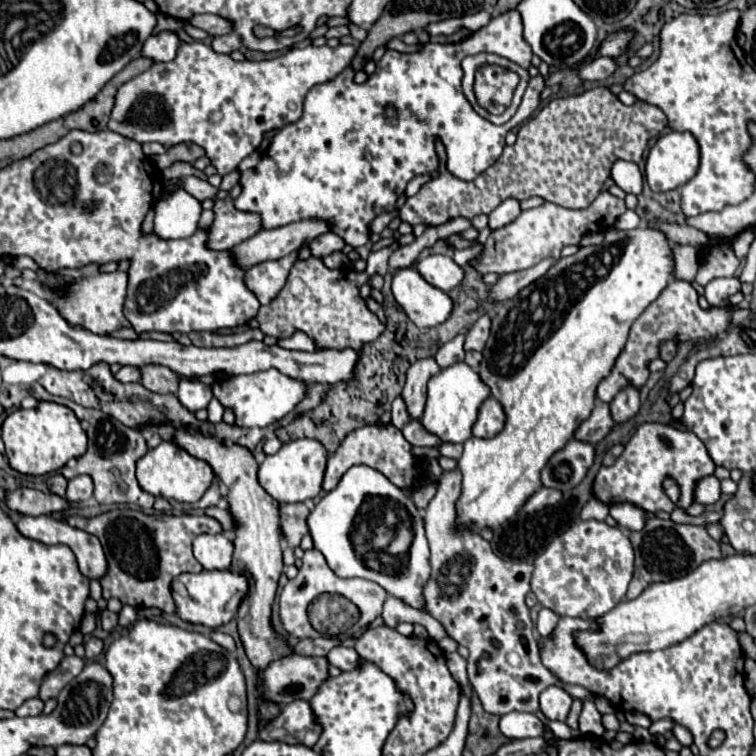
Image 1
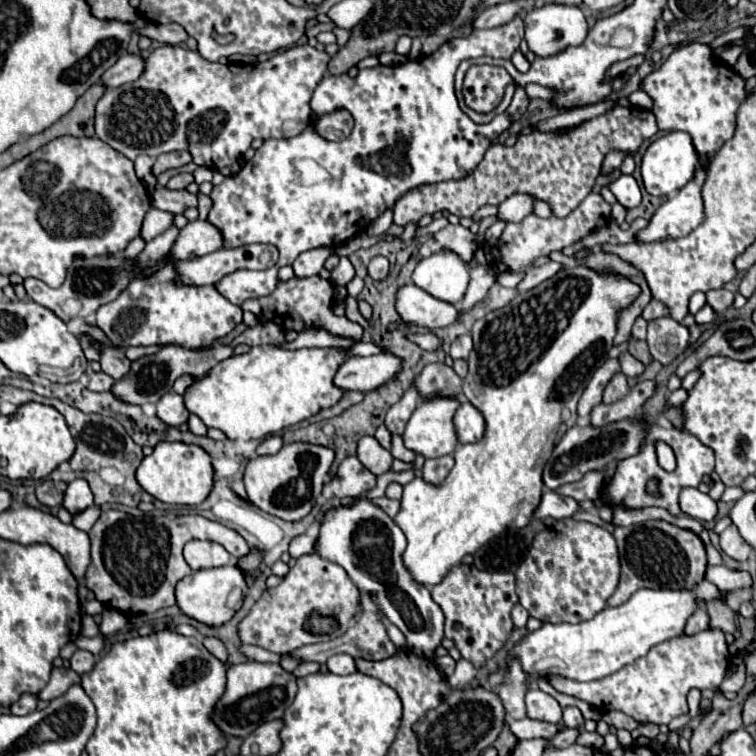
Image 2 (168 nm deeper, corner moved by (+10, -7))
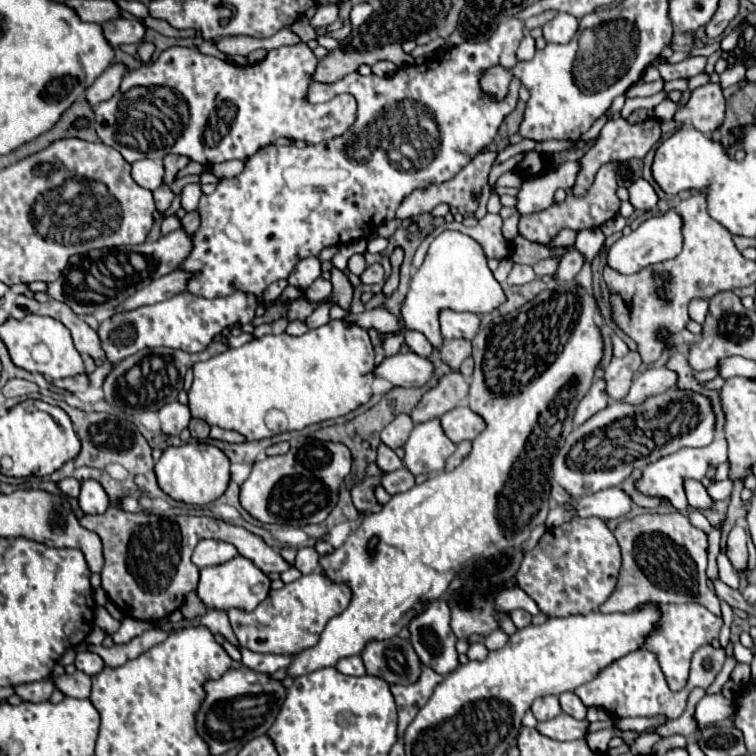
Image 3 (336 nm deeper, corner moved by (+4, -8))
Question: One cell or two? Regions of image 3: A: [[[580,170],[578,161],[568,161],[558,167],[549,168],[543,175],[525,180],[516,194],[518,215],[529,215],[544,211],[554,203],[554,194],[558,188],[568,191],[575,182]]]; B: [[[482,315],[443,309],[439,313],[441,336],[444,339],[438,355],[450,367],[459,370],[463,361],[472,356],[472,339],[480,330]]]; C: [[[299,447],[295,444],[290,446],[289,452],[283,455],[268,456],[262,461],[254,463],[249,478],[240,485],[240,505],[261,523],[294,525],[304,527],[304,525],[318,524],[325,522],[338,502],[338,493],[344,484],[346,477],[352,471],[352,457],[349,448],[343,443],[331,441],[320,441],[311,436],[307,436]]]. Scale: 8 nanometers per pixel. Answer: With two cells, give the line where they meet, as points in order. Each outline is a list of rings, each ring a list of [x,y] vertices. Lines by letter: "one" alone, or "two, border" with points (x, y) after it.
A: one
B: two, border (444, 340), (460, 337), (471, 340)
C: one

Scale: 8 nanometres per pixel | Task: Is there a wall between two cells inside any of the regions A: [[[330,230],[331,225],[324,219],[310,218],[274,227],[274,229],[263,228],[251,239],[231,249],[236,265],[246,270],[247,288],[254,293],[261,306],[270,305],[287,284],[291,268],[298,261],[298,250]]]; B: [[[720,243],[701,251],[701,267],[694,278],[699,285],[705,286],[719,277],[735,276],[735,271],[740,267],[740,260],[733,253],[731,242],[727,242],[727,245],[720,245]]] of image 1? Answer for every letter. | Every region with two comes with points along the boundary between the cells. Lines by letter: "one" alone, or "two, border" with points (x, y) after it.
A: two, border (297, 251), (294, 250), (273, 260), (258, 262), (245, 269)
B: one

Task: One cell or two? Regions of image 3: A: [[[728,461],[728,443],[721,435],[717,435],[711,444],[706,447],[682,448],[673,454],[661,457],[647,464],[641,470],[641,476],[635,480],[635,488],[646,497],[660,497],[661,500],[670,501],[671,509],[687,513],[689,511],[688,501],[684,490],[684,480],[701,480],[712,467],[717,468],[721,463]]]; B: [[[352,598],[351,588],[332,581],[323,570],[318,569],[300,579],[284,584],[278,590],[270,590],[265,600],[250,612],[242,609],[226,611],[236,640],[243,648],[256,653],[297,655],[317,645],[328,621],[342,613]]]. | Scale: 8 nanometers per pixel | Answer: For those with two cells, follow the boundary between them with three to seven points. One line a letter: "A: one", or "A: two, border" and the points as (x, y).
A: one
B: one

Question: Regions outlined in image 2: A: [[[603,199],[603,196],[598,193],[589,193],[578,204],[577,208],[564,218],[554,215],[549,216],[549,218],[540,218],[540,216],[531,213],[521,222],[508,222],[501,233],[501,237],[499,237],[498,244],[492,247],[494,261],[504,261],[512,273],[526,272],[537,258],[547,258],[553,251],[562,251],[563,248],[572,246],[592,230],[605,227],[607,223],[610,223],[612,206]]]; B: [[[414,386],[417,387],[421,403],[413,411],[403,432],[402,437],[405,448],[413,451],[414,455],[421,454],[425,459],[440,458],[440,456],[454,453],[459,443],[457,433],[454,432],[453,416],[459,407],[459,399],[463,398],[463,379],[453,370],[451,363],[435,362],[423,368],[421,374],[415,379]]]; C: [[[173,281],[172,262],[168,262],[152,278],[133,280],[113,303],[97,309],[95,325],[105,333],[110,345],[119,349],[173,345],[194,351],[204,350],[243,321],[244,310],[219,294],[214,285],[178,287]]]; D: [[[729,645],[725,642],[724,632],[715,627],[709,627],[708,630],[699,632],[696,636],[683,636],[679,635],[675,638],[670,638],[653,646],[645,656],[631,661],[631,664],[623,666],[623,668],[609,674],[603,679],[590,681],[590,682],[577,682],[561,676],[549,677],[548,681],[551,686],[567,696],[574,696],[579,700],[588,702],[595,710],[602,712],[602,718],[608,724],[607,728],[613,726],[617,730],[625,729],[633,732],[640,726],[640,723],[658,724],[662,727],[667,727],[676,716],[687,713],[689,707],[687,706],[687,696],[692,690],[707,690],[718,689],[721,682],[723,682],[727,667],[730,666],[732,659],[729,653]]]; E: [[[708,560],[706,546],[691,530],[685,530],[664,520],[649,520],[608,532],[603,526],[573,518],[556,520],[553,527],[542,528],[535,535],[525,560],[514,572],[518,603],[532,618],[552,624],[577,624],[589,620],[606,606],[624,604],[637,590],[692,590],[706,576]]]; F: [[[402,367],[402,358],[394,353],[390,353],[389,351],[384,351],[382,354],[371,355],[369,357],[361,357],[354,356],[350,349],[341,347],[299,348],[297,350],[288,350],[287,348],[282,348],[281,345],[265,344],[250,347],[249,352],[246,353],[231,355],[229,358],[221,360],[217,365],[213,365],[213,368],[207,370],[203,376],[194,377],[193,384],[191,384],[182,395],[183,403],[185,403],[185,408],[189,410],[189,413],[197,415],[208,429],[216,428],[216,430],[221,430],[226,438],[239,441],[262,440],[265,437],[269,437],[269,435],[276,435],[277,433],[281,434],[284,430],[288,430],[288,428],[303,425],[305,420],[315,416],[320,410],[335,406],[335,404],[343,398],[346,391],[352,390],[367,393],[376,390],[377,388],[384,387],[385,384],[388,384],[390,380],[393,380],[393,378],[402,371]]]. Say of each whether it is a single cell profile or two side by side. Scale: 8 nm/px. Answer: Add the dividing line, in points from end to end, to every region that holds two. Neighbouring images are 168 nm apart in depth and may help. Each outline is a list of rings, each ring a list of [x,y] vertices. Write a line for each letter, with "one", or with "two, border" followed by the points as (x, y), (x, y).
A: one
B: two, border (458, 400), (456, 398), (428, 398), (421, 402)
C: one
D: two, border (603, 713), (616, 709), (630, 715), (639, 723)
E: two, border (612, 533), (619, 557), (619, 578), (614, 591), (606, 600), (607, 605)
F: two, border (351, 354), (338, 368), (333, 379), (336, 385), (346, 390)

